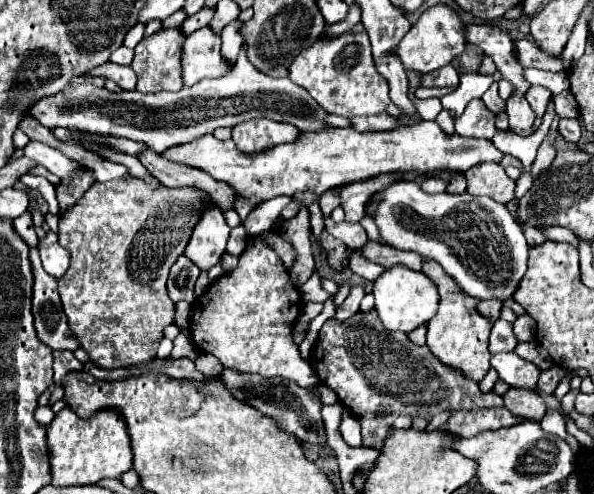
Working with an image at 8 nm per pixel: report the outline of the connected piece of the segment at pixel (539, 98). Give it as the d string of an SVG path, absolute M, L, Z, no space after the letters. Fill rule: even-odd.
M532 85L532 87L526 91L526 101L530 103L530 107L532 107L532 111L536 113L536 117L542 117L542 115L544 115L550 97L552 97L552 93L550 93L546 87L542 87L542 85Z

